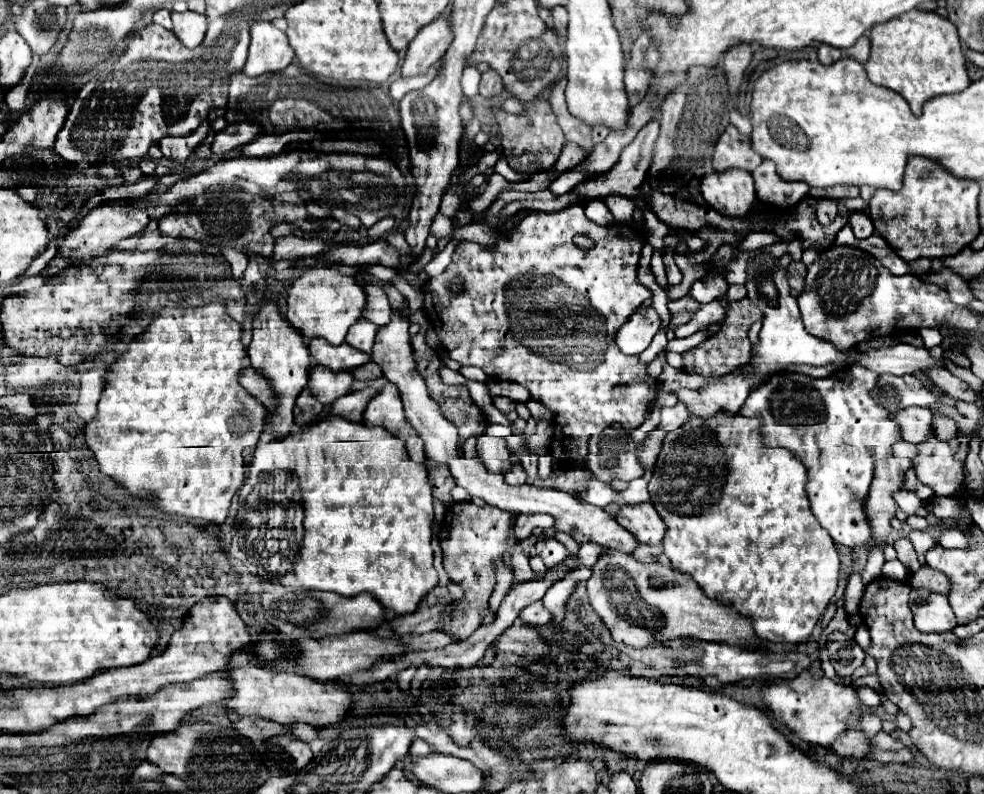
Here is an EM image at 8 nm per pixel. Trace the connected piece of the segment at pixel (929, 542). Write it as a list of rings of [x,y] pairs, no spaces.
[[[913,530],[909,534],[909,539],[913,543],[913,547],[915,547],[917,553],[927,553],[931,547],[937,545],[937,541],[924,531]]]

